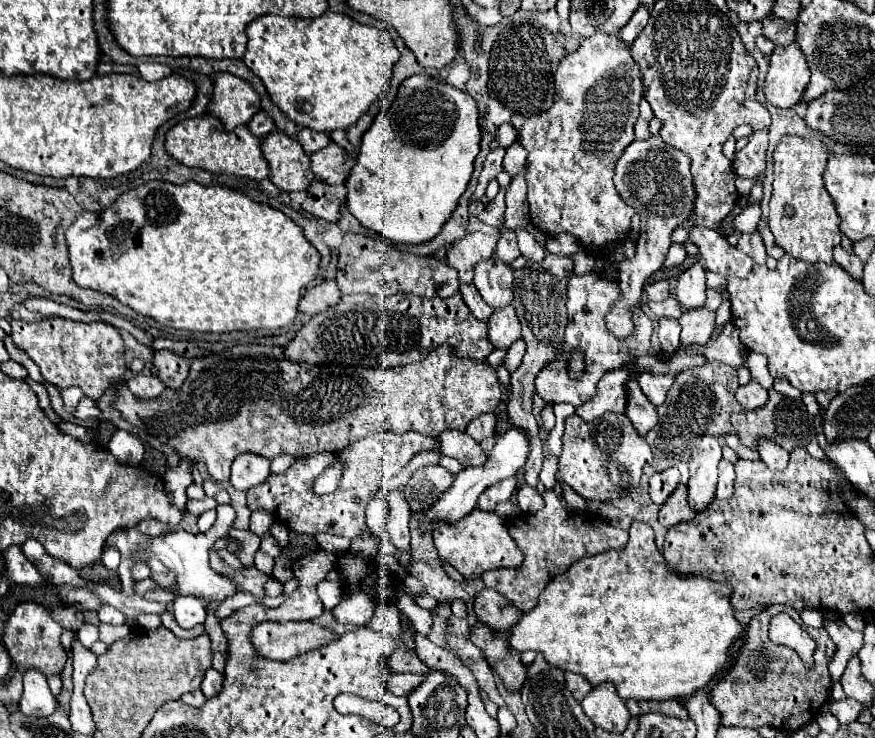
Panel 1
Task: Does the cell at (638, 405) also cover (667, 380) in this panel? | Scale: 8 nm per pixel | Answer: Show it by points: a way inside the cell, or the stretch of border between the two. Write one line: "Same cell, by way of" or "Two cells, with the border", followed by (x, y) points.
Two cells, with the border (638, 374), (638, 382), (641, 391), (643, 391), (645, 397), (647, 397), (647, 399), (653, 405), (656, 406)

